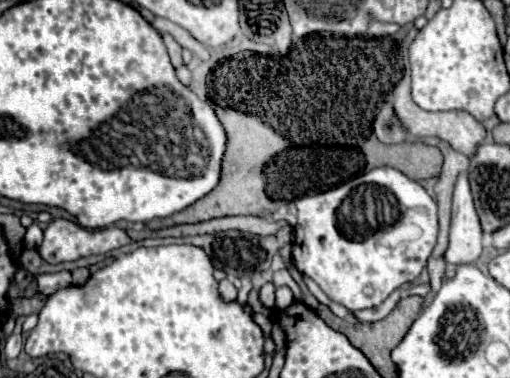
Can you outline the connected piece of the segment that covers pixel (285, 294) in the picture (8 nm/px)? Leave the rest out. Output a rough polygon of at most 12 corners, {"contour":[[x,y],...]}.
{"contour":[[286,286],[276,289],[276,307],[286,308],[294,301]]}

